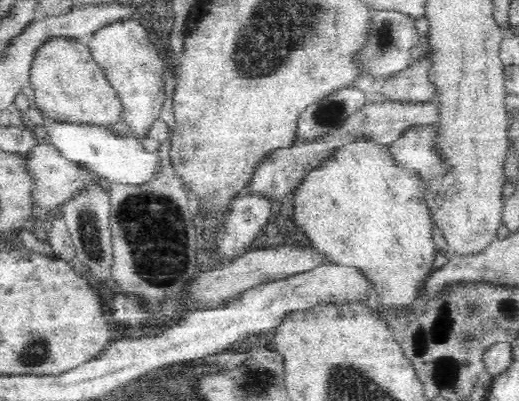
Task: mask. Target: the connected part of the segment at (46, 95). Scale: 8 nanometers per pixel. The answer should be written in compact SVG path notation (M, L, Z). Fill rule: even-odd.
M55 36L47 38L47 41L44 41L35 50L32 62L30 63L29 86L33 89L33 97L35 97L33 102L37 106L37 109L41 111L44 117L48 117L48 119L51 119L52 121L58 121L59 123L97 126L113 125L119 121L121 113L119 98L117 97L116 91L111 87L111 84L107 81L104 69L95 61L95 58L92 56L89 46L87 46L86 44L86 39L65 36Z

